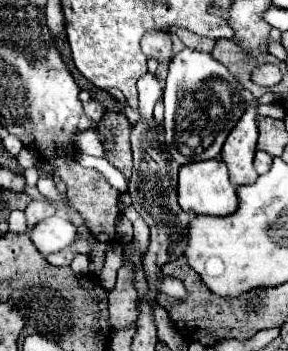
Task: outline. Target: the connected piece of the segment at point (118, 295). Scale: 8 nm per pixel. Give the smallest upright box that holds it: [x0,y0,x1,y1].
[109,262,137,330]

